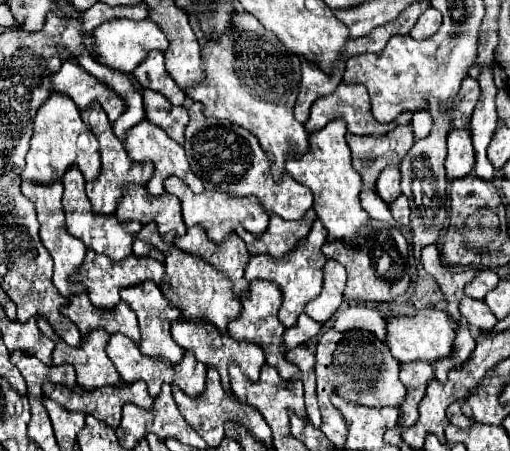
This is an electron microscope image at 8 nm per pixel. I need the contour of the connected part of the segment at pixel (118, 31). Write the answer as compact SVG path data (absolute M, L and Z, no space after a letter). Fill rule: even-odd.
M149 18L141 20L141 22L111 20L111 22L105 22L99 28L95 28L93 36L95 36L95 46L93 46L95 54L101 58L103 64L107 64L109 68L115 68L119 72L133 72L137 68L137 64L141 64L141 60L145 60L145 56L151 50L165 52L169 48L169 40L165 38L163 30Z

